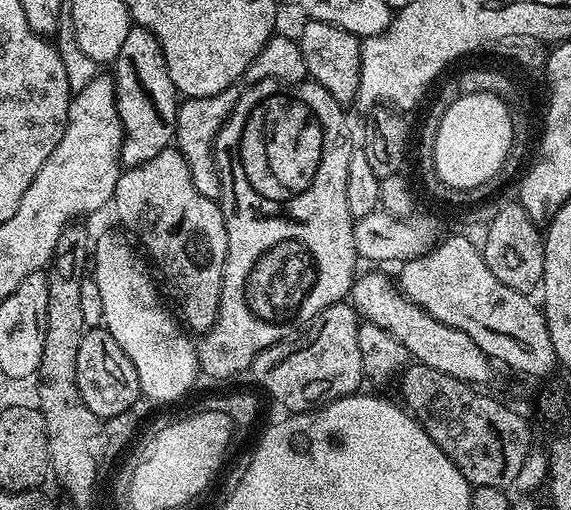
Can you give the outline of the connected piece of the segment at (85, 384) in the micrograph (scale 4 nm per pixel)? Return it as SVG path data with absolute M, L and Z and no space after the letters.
M103 326L85 331L82 346L78 346L76 381L82 394L82 402L86 402L86 406L90 406L90 410L94 410L101 421L109 420L114 414L122 414L127 408L134 407L142 396L134 362L126 358L126 350L122 350L122 346L114 342L112 335Z

